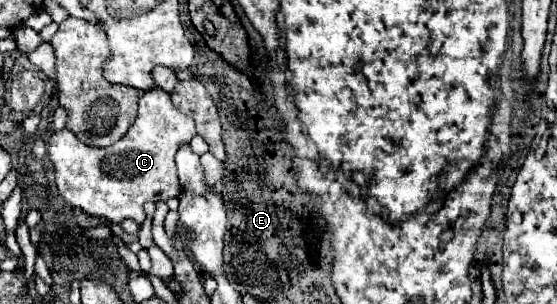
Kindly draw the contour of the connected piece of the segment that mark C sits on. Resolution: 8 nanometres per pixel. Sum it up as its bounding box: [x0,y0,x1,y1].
[48,88,194,224]

